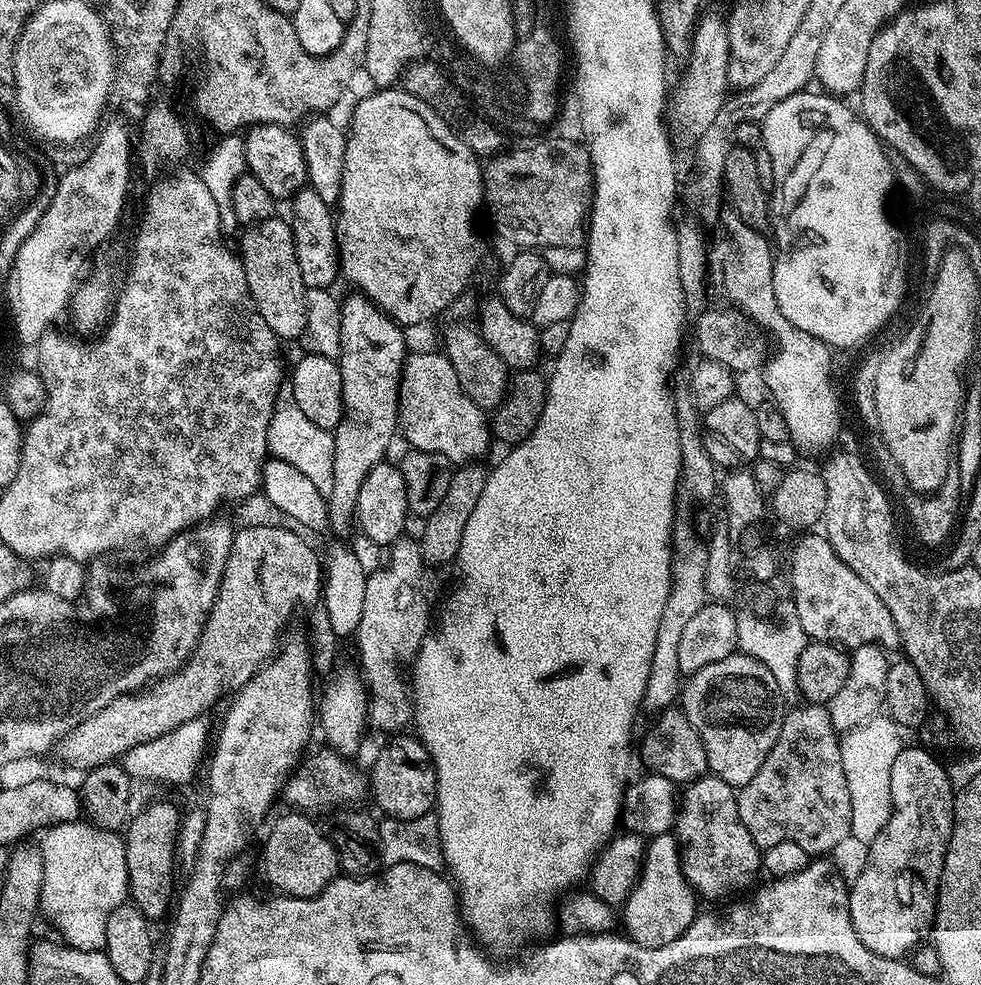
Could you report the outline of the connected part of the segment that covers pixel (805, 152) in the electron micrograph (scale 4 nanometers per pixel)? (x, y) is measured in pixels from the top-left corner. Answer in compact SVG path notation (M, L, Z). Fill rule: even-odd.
M805 90L798 94L790 94L790 98L778 102L770 114L766 114L762 121L763 143L762 148L768 151L768 160L772 163L772 176L780 180L780 189L774 192L774 207L770 212L770 232L774 237L774 259L772 262L772 285L774 298L778 298L778 310L794 326L800 324L800 329L816 332L814 338L836 340L837 342L851 342L858 340L862 333L870 326L879 323L879 319L888 316L890 306L898 295L898 265L896 264L896 236L891 236L888 220L882 216L886 212L884 203L888 200L888 191L894 188L892 167L888 161L888 152L879 136L872 131L855 111L844 105L843 99L823 91Z

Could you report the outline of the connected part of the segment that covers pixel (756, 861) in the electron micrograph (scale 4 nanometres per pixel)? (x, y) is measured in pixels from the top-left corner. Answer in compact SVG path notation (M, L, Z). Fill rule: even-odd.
M709 774L687 785L678 800L674 835L680 843L680 865L701 901L724 900L743 888L751 889L757 883L756 875L761 875L762 872L762 850L756 845L754 838L750 838L750 830L742 826L742 818L738 818L736 793L737 789L722 782L722 778Z

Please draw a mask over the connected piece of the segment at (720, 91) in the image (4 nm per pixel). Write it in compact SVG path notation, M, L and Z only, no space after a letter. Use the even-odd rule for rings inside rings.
M712 12L701 15L696 33L692 39L692 53L686 62L688 68L680 80L680 89L670 96L670 124L684 136L695 138L714 122L718 110L722 110L724 101L729 99L728 83L728 21L723 15Z

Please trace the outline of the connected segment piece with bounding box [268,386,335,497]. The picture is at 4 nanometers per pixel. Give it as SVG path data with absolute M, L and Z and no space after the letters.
M281 387L280 394L276 398L276 409L272 411L268 427L269 453L302 470L303 474L314 482L315 489L328 497L334 481L334 448L333 433L322 426L314 426L314 422L310 422L310 418L306 418L306 414L298 410L298 402L294 402L291 387Z

